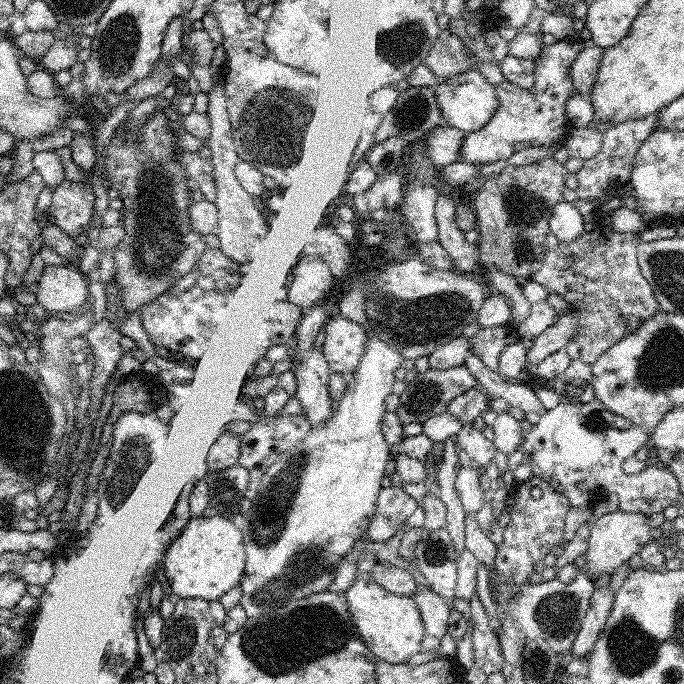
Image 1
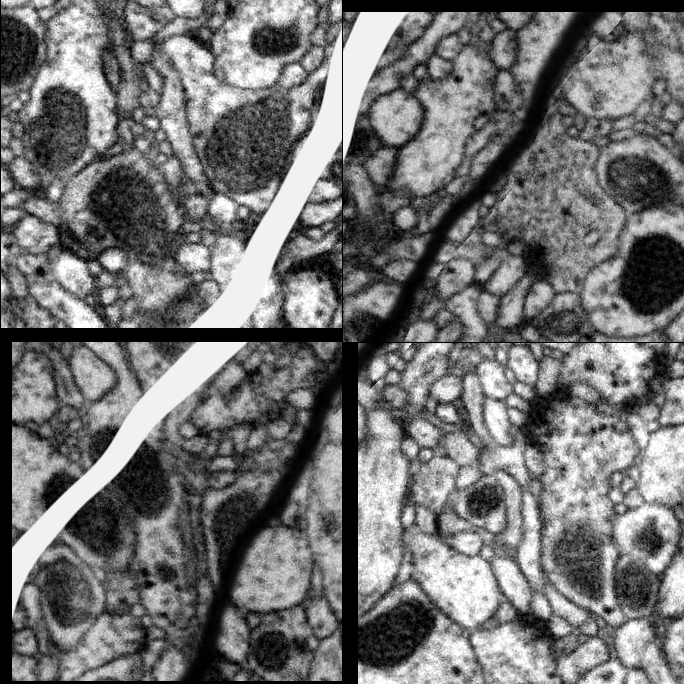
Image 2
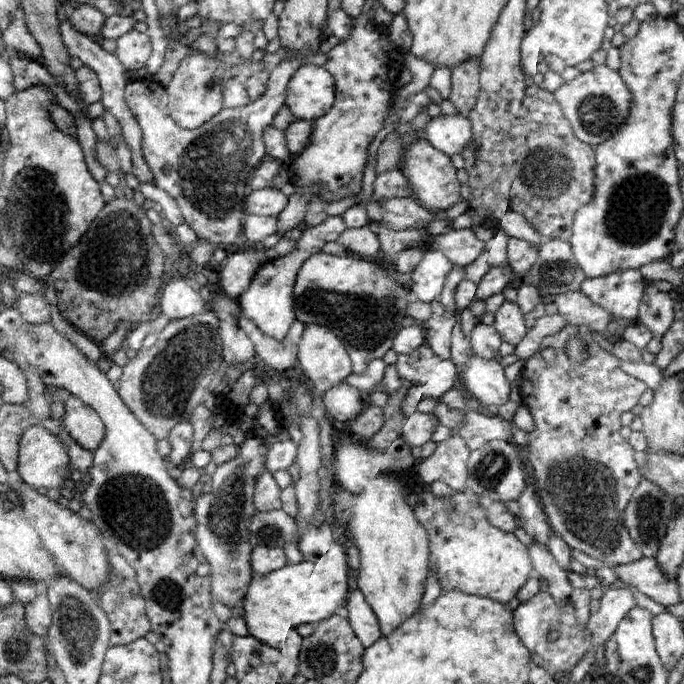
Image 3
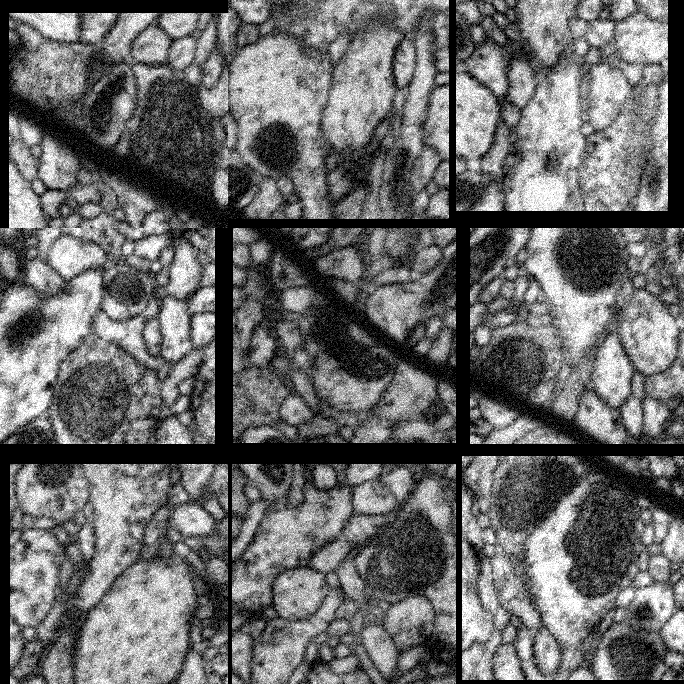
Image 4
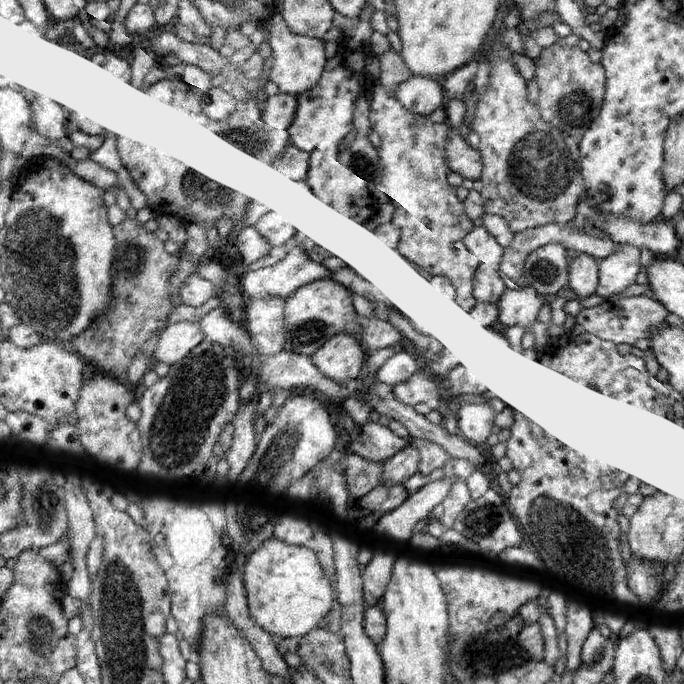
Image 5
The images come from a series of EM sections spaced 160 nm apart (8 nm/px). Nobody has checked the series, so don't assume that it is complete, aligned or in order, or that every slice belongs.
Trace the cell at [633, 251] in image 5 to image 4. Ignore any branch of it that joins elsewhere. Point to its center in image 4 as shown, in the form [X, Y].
[70, 255]

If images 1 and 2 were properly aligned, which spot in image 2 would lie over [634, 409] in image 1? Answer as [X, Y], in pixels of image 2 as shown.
[636, 325]

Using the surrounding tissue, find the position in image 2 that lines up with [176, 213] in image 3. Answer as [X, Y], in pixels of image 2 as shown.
[205, 168]

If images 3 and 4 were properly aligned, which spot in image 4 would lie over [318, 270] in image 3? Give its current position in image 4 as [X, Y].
[348, 397]

